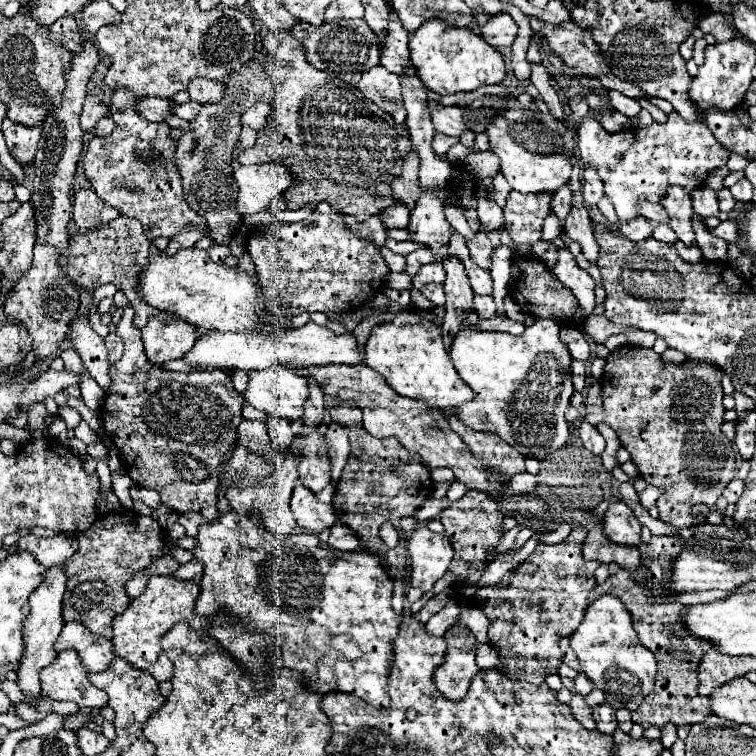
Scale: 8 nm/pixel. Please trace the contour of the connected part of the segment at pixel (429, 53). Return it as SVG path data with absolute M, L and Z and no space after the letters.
M440 18L424 22L424 26L412 34L410 50L416 74L428 90L440 96L448 92L476 90L486 84L498 84L506 74L504 58L496 48L488 46L472 28L448 26L448 22L440 22Z

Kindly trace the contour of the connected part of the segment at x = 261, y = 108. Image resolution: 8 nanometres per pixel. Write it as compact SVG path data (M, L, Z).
M256 102L256 106L252 106L250 110L246 110L242 114L242 124L250 126L254 130L262 128L264 122L266 122L266 118L268 118L268 114L270 114L270 108L272 108L270 102Z

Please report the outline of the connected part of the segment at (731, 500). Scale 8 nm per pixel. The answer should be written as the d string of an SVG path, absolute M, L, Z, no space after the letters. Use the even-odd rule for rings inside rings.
M730 482L730 484L726 486L724 498L728 500L728 504L736 504L736 502L738 502L738 498L740 498L740 494L742 494L742 488L744 488L744 484L734 484L734 482Z

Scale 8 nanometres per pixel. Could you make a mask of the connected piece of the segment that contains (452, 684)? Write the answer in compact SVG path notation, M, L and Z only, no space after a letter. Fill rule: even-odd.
M456 624L450 632L446 632L448 652L444 662L434 670L434 684L436 688L448 698L448 700L464 700L464 696L470 690L470 680L478 672L478 666L474 662L474 638L468 638L470 634L466 626Z

